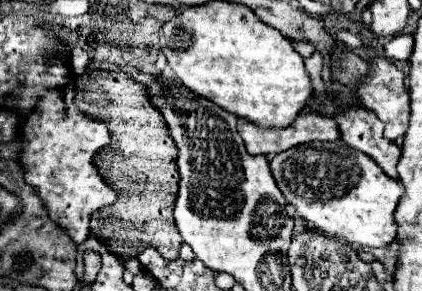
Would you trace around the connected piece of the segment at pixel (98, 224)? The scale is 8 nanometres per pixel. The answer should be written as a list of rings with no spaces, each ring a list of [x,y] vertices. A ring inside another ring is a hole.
[[[93,72],[75,76],[75,106],[83,112],[105,112],[105,124],[111,132],[111,144],[107,148],[101,148],[93,160],[95,166],[109,184],[109,188],[117,190],[117,200],[101,210],[97,210],[91,216],[91,234],[99,238],[99,242],[115,254],[121,262],[127,262],[129,258],[137,258],[145,248],[157,248],[161,256],[175,260],[179,258],[181,248],[181,234],[173,222],[173,202],[177,196],[177,148],[173,146],[173,140],[169,138],[161,114],[153,110],[153,104],[147,98],[147,88],[139,82],[135,82],[125,72]]]

